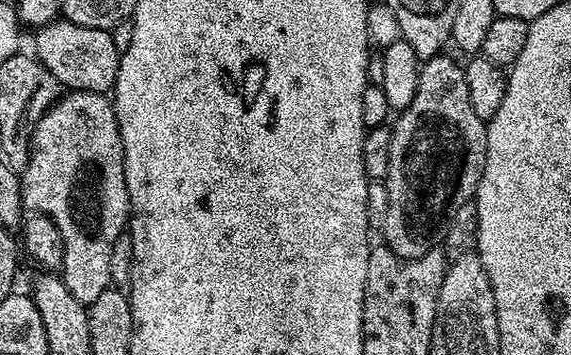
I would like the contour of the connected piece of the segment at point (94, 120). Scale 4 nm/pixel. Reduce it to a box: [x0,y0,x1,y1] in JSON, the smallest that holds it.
[19,90,131,304]

